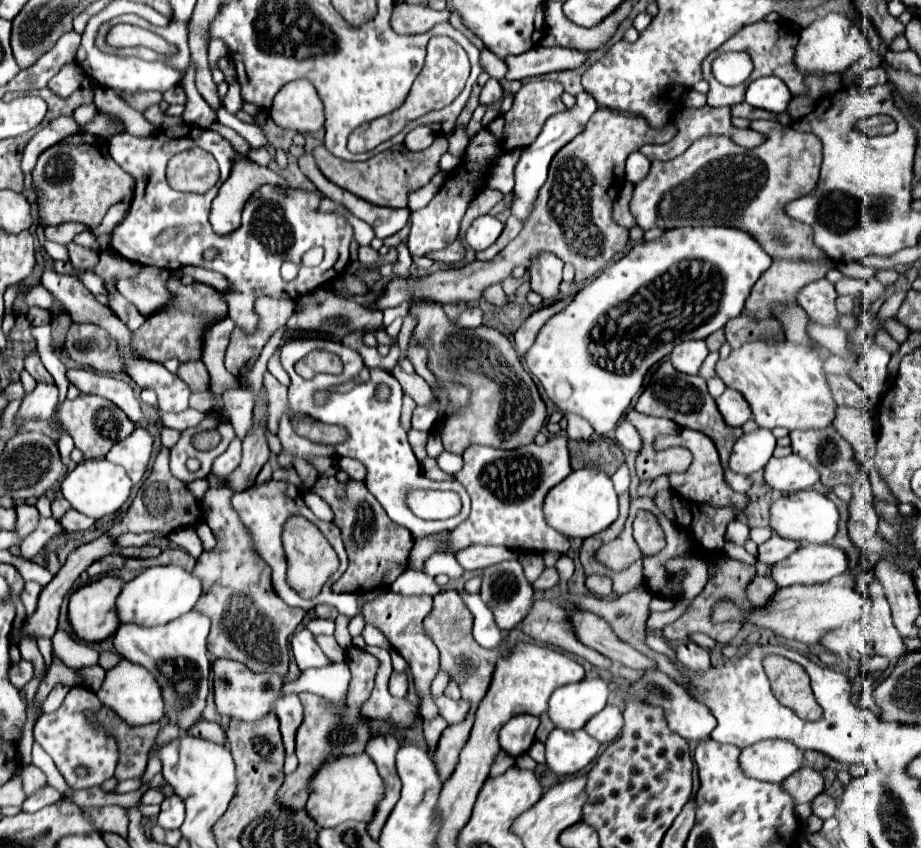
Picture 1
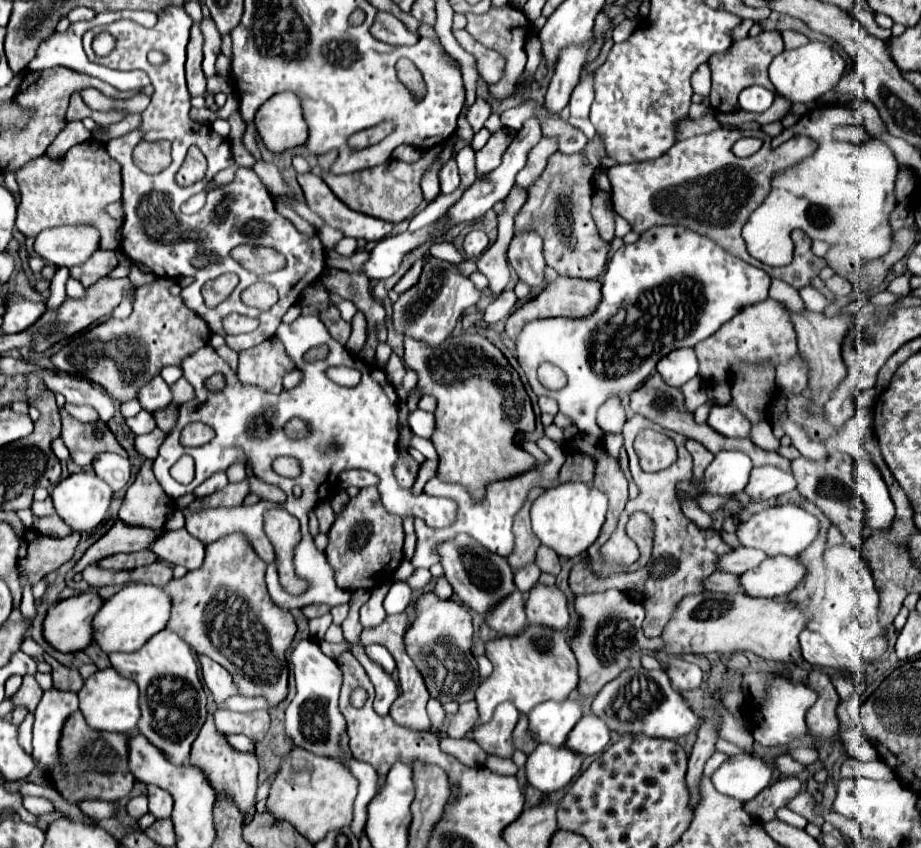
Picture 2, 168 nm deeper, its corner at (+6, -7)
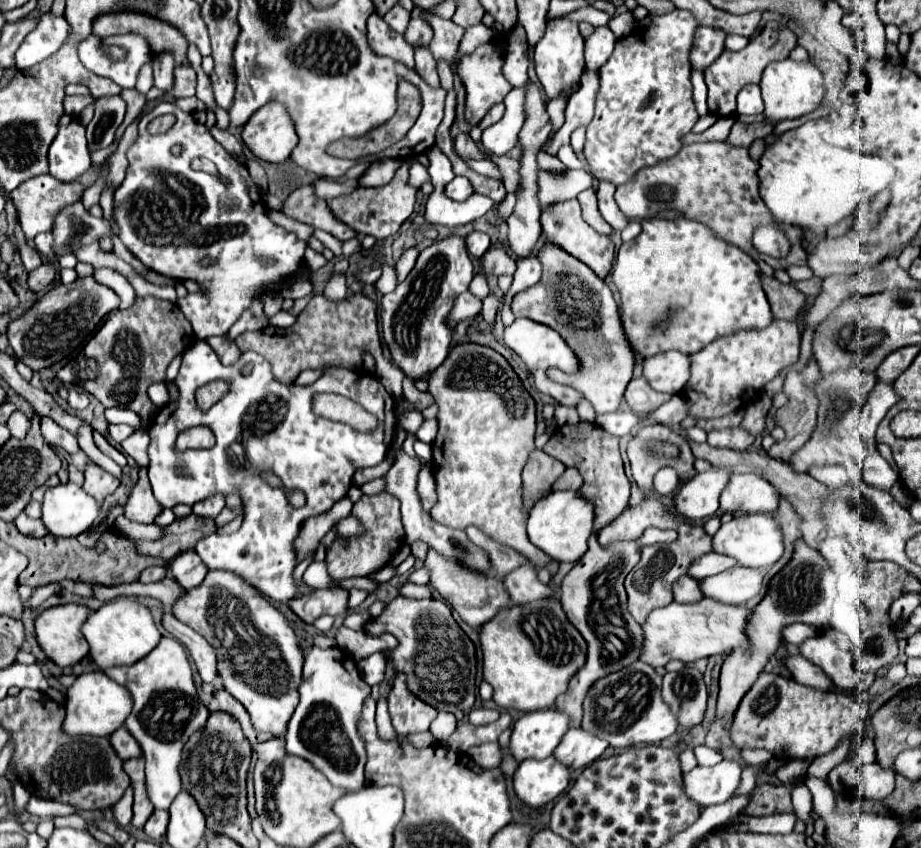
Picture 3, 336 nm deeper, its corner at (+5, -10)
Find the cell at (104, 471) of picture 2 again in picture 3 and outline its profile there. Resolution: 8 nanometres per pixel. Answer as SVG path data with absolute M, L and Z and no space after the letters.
M93 462L87 464L83 490L89 492L89 496L93 496L97 502L103 502L105 496L113 494L117 486L119 486L119 480L117 480L115 476L111 476L111 474L105 472L105 470L101 470L101 468L99 468L97 464L93 464Z

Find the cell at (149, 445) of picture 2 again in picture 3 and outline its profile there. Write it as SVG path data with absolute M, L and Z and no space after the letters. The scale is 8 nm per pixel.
M147 428L131 434L125 442L121 442L123 450L139 464L139 466L149 466L149 456L147 456L147 446L149 446L149 434Z

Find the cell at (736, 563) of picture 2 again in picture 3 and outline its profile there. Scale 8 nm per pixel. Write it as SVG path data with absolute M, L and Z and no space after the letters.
M709 552L709 554L703 554L701 558L693 560L693 566L689 566L689 576L693 578L707 578L707 576L713 576L713 574L719 574L723 570L729 570L737 566L737 562L729 556L723 556L723 554L715 554L715 552Z

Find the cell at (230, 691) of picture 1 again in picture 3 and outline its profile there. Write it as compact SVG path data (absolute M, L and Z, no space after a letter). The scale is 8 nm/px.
M163 610L163 628L189 650L203 682L213 682L217 676L217 656L209 646L209 642L201 634L197 634L193 628L177 620L169 610Z

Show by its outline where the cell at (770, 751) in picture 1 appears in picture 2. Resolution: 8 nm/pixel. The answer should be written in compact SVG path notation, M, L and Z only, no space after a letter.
M744 751L724 761L712 775L712 783L720 793L746 803L770 785L772 771L774 767L766 759Z

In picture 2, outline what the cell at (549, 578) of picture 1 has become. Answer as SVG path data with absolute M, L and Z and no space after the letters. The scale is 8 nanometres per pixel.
M532 563L514 573L514 583L522 593L528 593L534 587L534 583L538 583L538 577L540 577L540 569L536 567L536 563Z

